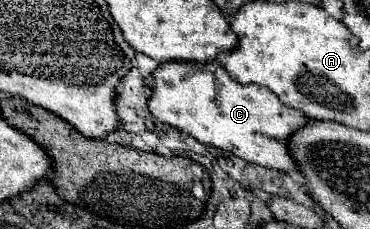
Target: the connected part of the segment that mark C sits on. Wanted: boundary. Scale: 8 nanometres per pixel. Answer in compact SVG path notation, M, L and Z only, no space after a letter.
M215 60L205 64L163 62L151 78L147 108L155 120L193 136L201 144L233 152L245 162L275 170L295 170L295 160L287 152L287 136L303 126L305 116L285 106L269 88L241 86Z

